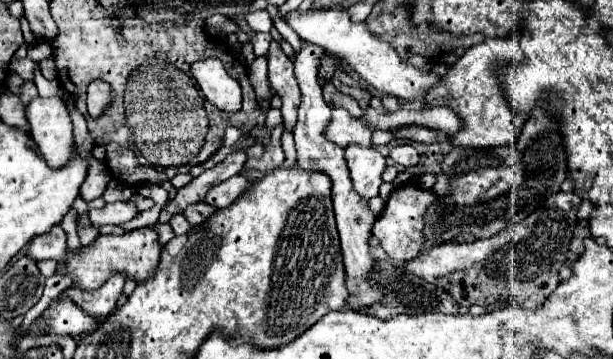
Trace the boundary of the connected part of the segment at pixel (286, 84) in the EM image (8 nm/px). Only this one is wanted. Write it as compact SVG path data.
M272 41L270 53L268 53L268 79L272 89L282 97L282 117L284 127L294 131L294 121L298 121L298 101L300 101L300 89L294 77L294 65L284 55L280 45Z

